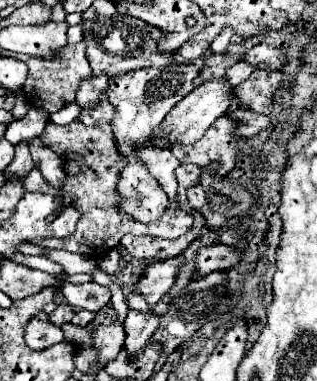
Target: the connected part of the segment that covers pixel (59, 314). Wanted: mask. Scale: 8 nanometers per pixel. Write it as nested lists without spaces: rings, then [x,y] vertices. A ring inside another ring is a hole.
[[[61,303],[61,305],[57,305],[57,309],[49,315],[49,319],[55,323],[55,325],[65,325],[65,323],[69,323],[71,319],[73,319],[73,315],[75,315],[75,311],[73,311],[73,307],[71,305],[65,305],[65,303]]]

